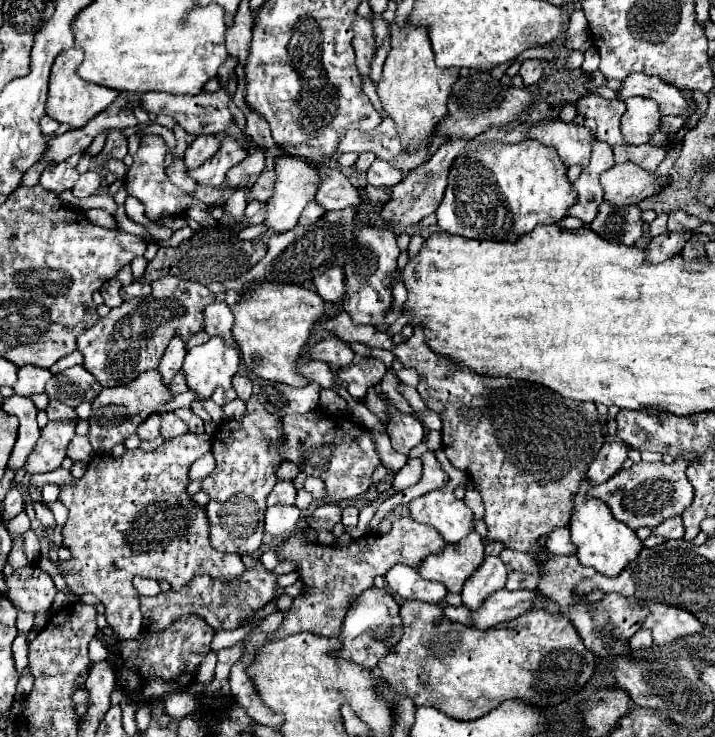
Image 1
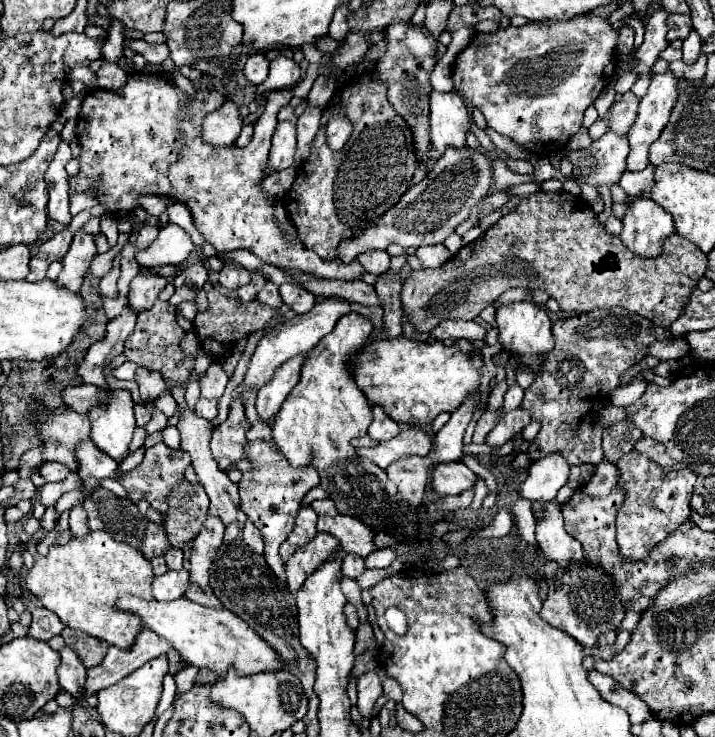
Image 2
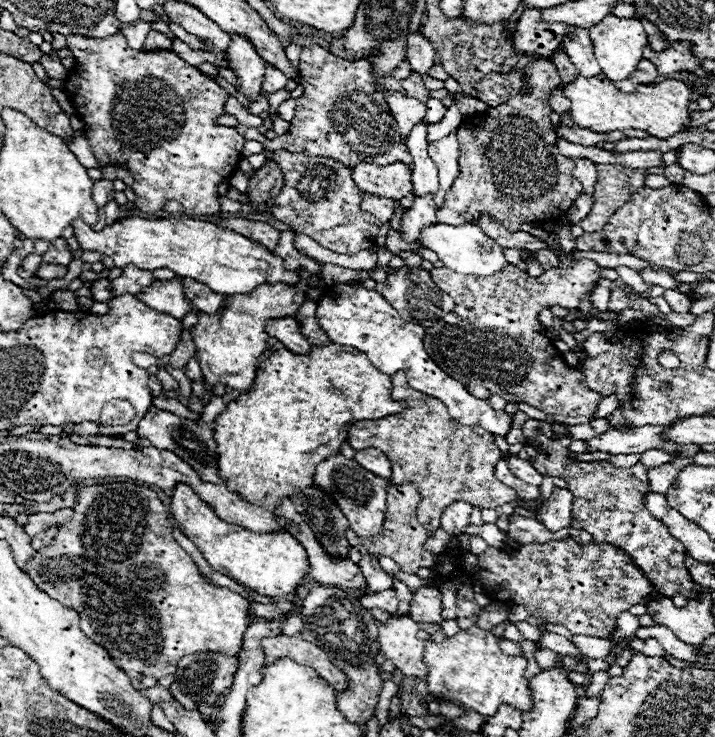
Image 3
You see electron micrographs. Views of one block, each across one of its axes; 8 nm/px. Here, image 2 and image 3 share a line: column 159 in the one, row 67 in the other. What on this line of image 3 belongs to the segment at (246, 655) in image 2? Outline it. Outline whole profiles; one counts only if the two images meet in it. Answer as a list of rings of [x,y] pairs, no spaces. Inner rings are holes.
[[[614,14],[606,16],[596,26],[592,26],[590,38],[594,44],[594,56],[596,56],[602,72],[606,74],[606,78],[612,82],[624,80],[636,70],[636,64],[642,60],[642,46],[648,44],[644,26],[638,18],[618,18]]]

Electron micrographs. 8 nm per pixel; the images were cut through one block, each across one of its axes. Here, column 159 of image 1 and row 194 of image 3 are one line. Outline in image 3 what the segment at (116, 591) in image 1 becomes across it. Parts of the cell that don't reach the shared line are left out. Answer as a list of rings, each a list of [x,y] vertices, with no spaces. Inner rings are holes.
[[[536,60],[522,68],[524,72],[524,92],[520,96],[512,96],[512,100],[500,104],[500,108],[488,108],[480,116],[470,116],[462,120],[456,138],[460,144],[460,172],[446,194],[446,204],[436,212],[438,222],[442,224],[468,224],[474,222],[476,216],[488,214],[504,228],[516,232],[518,226],[526,222],[540,222],[558,218],[568,212],[574,200],[582,194],[582,184],[572,176],[574,160],[566,158],[556,148],[556,134],[550,124],[552,108],[548,106],[548,96],[552,88],[562,86],[558,70],[550,60]]]

